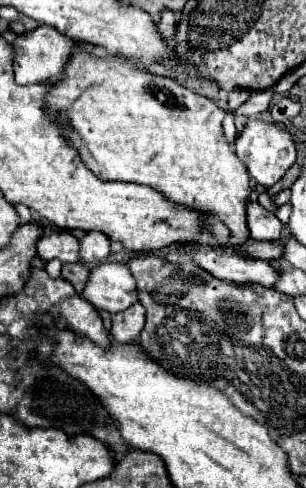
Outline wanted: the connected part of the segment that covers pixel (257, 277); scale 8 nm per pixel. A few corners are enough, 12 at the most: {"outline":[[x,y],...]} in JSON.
{"outline":[[199,247],[169,249],[167,263],[195,263],[217,279],[273,287],[279,273],[263,259]]}

